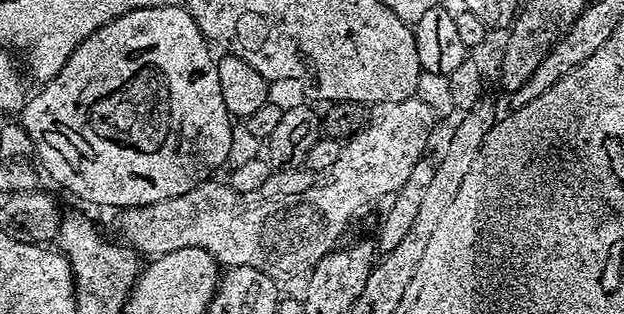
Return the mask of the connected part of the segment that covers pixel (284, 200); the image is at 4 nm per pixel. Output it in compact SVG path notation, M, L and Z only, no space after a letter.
M423 97L407 98L401 102L385 105L376 118L367 123L353 138L341 145L338 160L325 170L288 168L283 172L273 172L254 192L240 194L223 181L205 180L190 188L184 194L155 202L149 206L129 206L121 209L119 241L131 246L141 256L169 254L178 248L202 248L210 252L221 267L249 266L258 268L266 276L277 280L288 278L299 270L311 271L314 263L321 262L325 254L332 253L340 233L348 226L348 221L375 198L387 199L406 184L410 171L418 160L425 157L428 137L436 114L422 100Z

